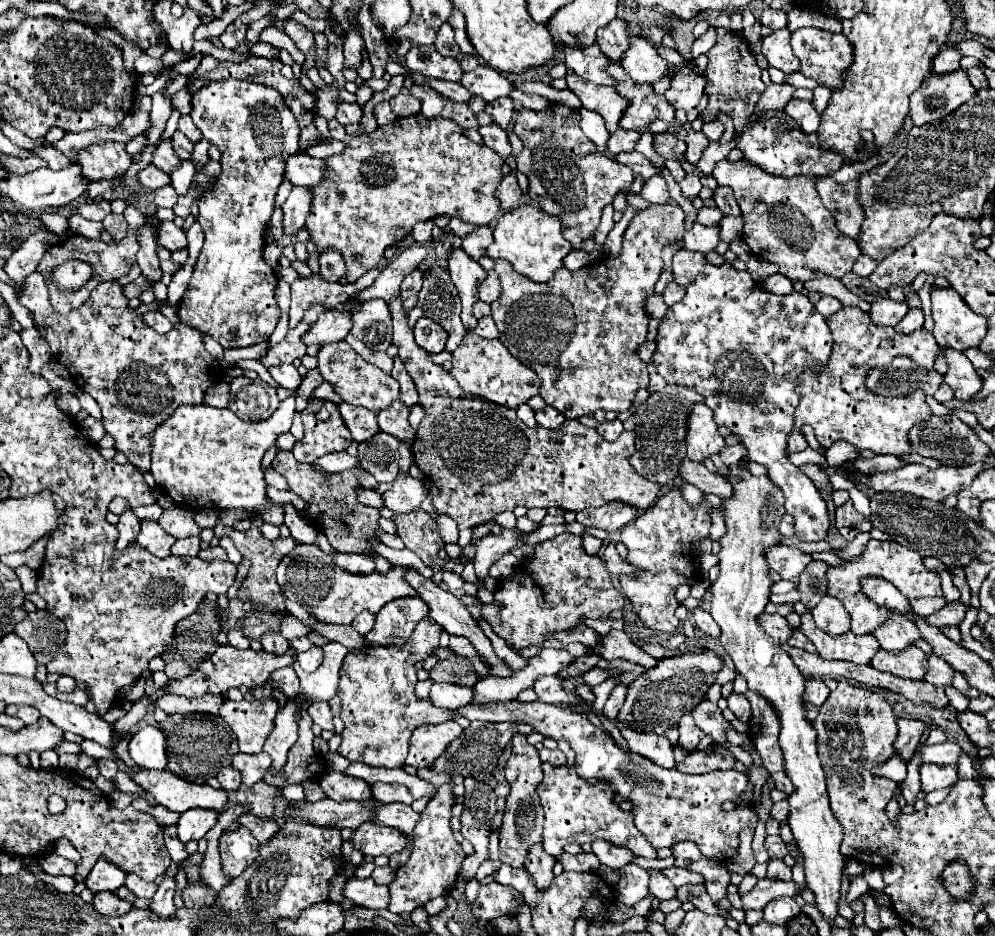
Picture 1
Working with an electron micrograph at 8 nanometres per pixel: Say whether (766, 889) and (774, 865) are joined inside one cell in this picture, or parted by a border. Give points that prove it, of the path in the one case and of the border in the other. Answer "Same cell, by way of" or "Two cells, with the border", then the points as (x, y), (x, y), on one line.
Two cells, with the border (766, 877), (770, 878), (771, 880), (780, 880), (785, 882), (792, 881)

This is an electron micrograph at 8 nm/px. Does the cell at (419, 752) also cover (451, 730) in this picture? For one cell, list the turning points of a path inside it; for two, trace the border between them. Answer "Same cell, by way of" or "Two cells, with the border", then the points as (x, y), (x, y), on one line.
Same cell, by way of (435, 744)

